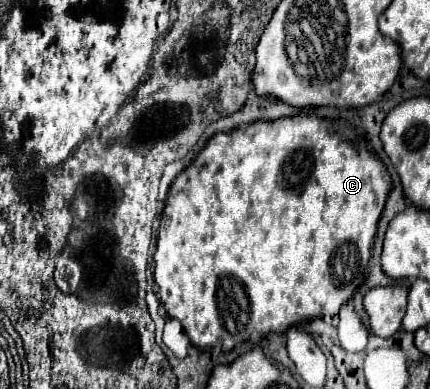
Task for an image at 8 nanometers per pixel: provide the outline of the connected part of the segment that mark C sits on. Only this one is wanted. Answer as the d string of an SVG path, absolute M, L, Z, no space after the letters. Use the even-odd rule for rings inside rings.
M300 114L274 122L254 122L244 130L232 130L226 134L218 132L194 158L194 162L176 176L166 198L166 208L162 214L154 252L154 282L158 286L158 296L166 314L182 324L186 336L194 346L208 348L224 342L226 350L250 340L252 336L268 336L272 332L284 334L290 326L298 326L302 320L312 320L326 314L336 316L342 304L352 298L352 294L366 278L370 248L376 236L386 196L388 174L384 170L384 164L366 148L366 142L356 136L356 132L342 120L318 120L316 114Z

